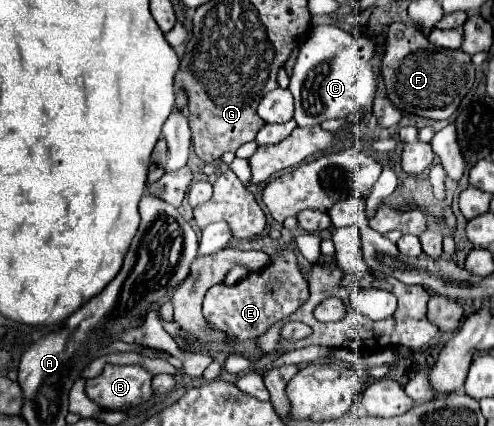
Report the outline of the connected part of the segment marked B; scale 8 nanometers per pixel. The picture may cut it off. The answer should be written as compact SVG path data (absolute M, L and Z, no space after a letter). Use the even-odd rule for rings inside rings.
M105 364L97 378L85 382L85 394L103 410L123 410L147 402L153 396L153 374L143 366Z

